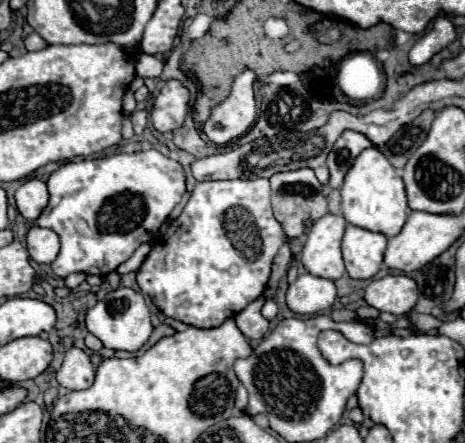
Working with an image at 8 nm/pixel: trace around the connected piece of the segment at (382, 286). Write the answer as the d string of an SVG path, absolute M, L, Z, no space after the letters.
M386 275L374 279L366 287L364 301L378 311L388 311L400 317L414 309L418 301L418 289L414 279L406 275Z

